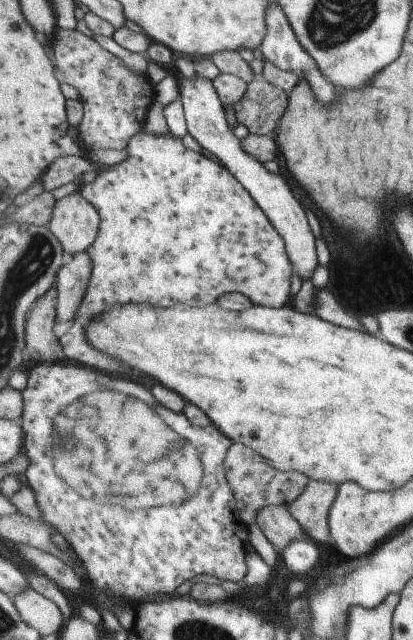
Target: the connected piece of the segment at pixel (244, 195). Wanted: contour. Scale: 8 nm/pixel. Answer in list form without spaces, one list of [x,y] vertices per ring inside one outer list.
[[[141,129],[128,145],[128,158],[126,161],[110,167],[101,167],[95,180],[88,184],[81,184],[82,194],[99,210],[101,214],[101,227],[88,254],[92,259],[93,271],[89,282],[88,292],[77,312],[74,324],[64,338],[62,338],[63,354],[67,358],[75,360],[78,364],[94,367],[95,369],[104,370],[104,372],[128,372],[128,368],[124,364],[120,364],[118,360],[112,360],[106,353],[97,351],[91,346],[87,338],[87,326],[95,321],[96,317],[103,317],[104,310],[112,304],[130,304],[130,302],[158,302],[162,306],[172,306],[176,302],[188,302],[190,306],[206,306],[206,304],[214,304],[218,302],[220,296],[230,294],[230,292],[242,292],[253,302],[254,305],[264,305],[266,307],[282,308],[288,304],[292,304],[294,298],[290,295],[292,290],[292,274],[294,274],[293,264],[287,253],[282,235],[275,227],[275,223],[268,218],[263,207],[256,202],[256,199],[250,194],[250,191],[232,174],[228,167],[223,163],[219,163],[215,159],[210,159],[203,154],[184,148],[181,138],[178,138],[172,132],[166,137],[157,137],[156,135]]]

